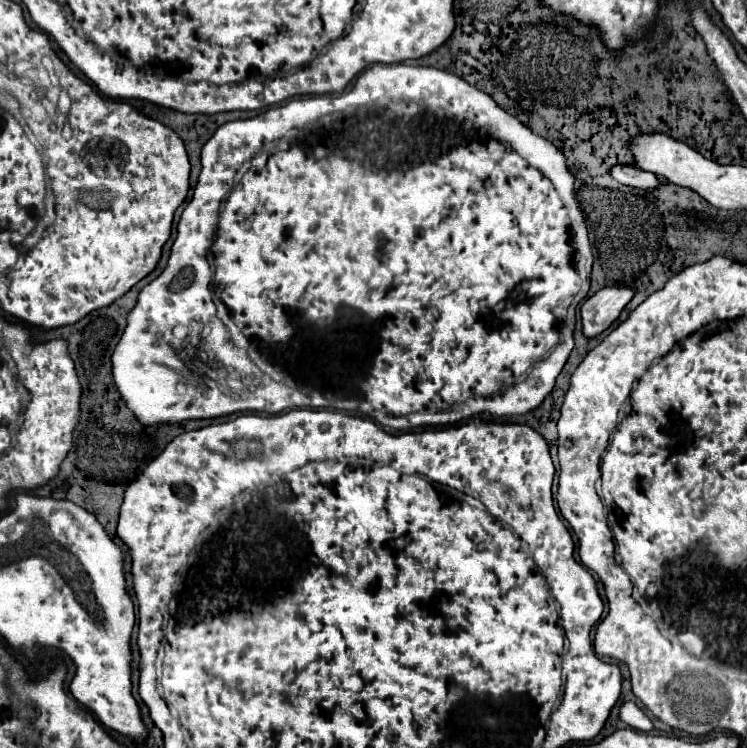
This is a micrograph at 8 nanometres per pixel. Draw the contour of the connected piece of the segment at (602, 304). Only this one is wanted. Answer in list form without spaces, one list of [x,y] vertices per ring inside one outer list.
[[[624,284],[604,286],[594,296],[590,296],[580,312],[582,312],[582,330],[586,336],[594,338],[600,332],[608,330],[624,310],[624,306],[632,300],[634,288],[628,288]]]

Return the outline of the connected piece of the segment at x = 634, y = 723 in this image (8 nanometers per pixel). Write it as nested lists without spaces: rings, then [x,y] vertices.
[[[624,702],[622,708],[620,708],[620,718],[630,726],[630,728],[636,728],[636,730],[642,730],[642,732],[650,732],[654,726],[652,726],[652,720],[634,704],[634,702]]]

